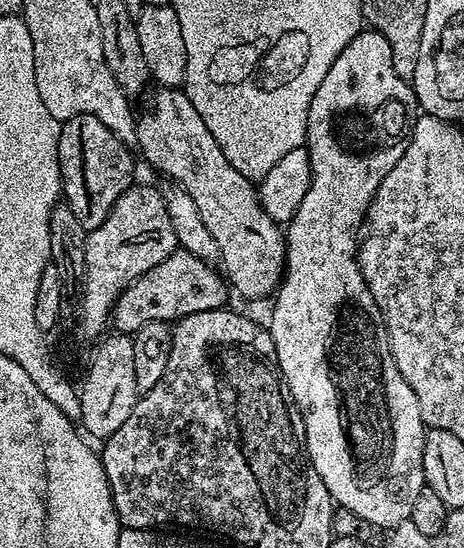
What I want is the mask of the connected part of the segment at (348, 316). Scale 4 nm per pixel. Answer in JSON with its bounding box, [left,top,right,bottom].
[266,29,426,528]

